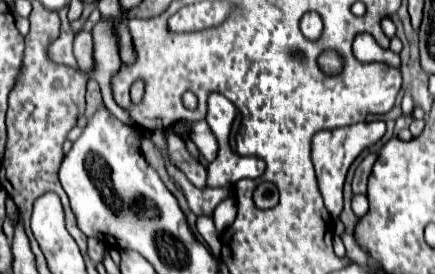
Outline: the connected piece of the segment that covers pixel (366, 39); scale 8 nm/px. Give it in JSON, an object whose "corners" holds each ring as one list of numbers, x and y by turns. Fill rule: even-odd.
{"corners":[[360,32,354,38,354,54,360,62,384,62,389,66,400,69,401,60,398,54,390,49,380,48,372,34]]}

